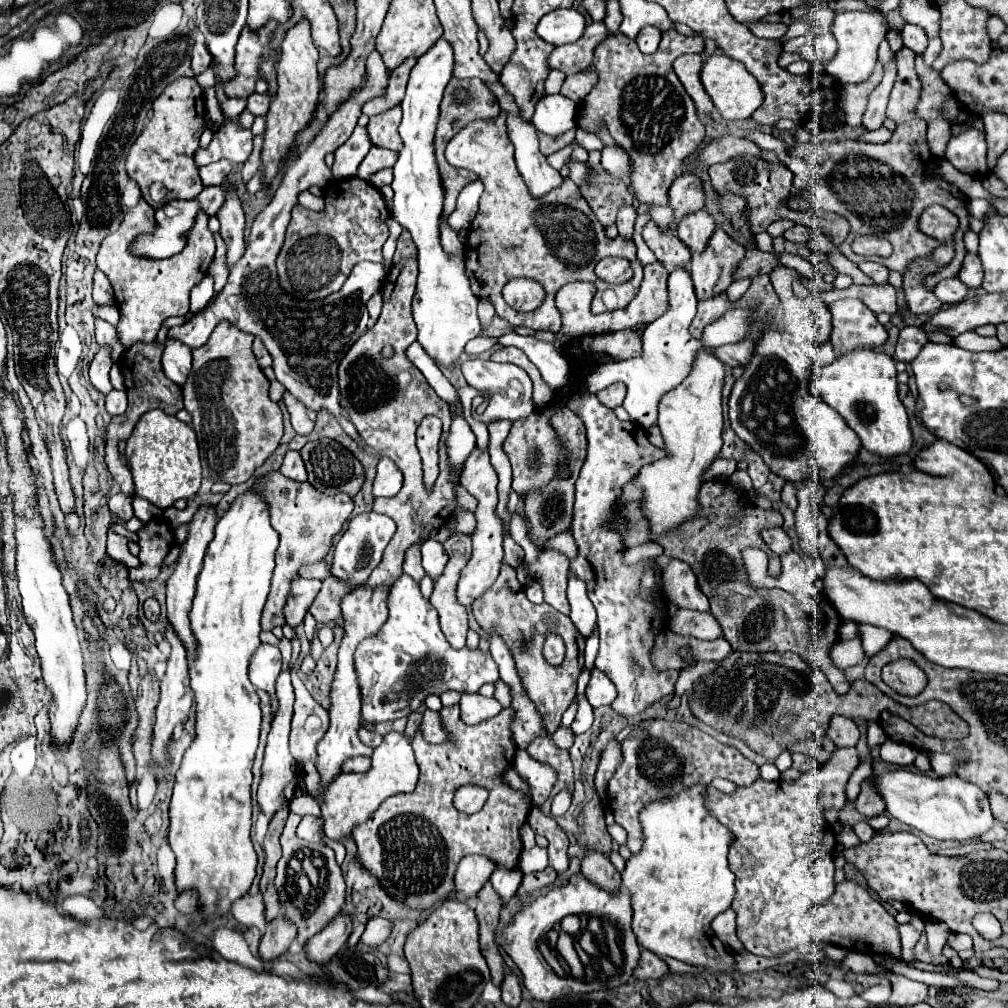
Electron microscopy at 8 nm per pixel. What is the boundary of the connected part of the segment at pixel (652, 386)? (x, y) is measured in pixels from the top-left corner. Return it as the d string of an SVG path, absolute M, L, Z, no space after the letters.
M676 268L668 278L668 294L670 294L670 310L648 324L642 334L642 356L630 358L626 362L610 362L610 364L588 364L584 372L580 372L580 380L584 390L596 394L614 382L624 382L628 386L628 394L624 398L624 408L630 414L630 420L644 430L656 424L658 418L658 402L660 396L674 386L678 386L692 368L694 352L698 352L700 342L688 334L688 324L696 314L696 296L690 280L690 272L686 268Z

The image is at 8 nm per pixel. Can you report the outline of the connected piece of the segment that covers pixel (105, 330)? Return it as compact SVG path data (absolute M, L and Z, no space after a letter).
M102 318L95 319L95 338L98 340L98 344L112 346L112 358L114 358L114 362L116 362L118 356L124 352L124 346L118 342L114 326L110 326L110 324L106 322L106 320L102 320Z

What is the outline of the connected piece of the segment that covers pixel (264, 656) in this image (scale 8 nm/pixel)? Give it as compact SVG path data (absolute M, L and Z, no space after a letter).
M260 644L260 648L254 652L254 656L250 660L250 682L256 688L266 690L270 694L272 712L276 712L276 708L278 708L274 684L280 674L280 666L282 666L280 650L278 650L278 646L270 646L270 644Z

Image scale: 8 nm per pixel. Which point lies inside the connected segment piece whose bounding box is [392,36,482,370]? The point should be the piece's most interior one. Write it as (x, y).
(444, 308)

